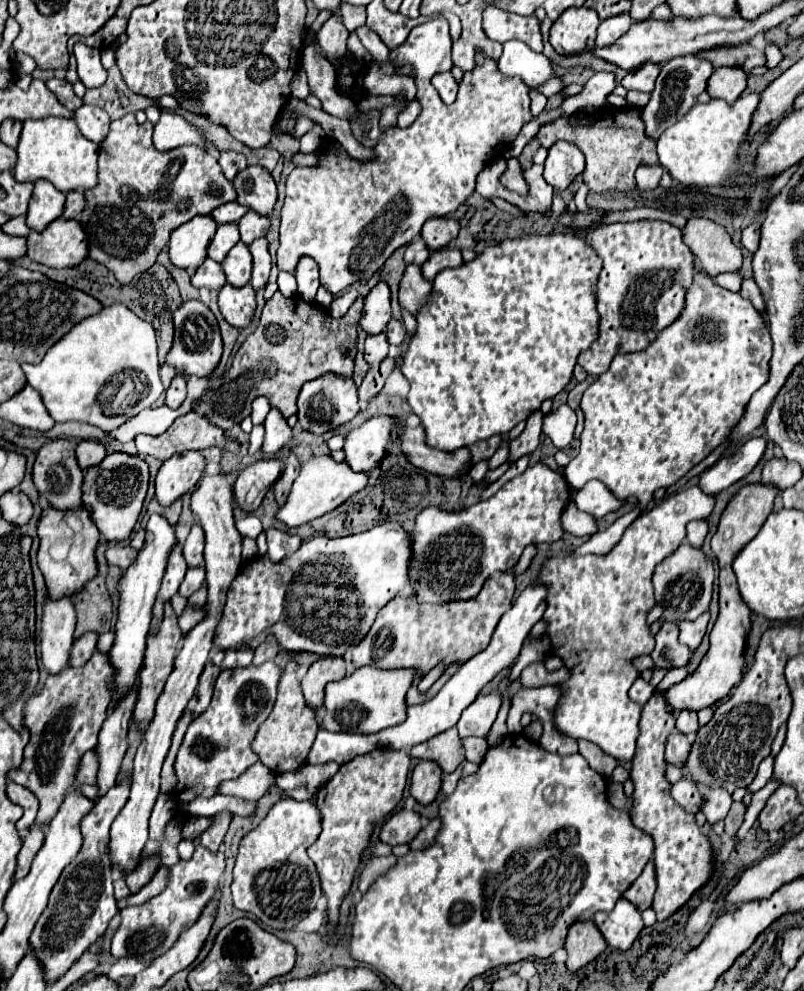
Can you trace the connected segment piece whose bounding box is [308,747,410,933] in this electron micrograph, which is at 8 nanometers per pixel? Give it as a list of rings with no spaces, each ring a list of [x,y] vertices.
[[[374,749],[372,753],[354,757],[318,791],[318,809],[322,811],[322,833],[314,845],[308,847],[308,855],[314,861],[322,893],[328,899],[328,933],[338,927],[338,909],[346,893],[350,893],[354,875],[360,867],[362,853],[372,845],[372,833],[402,801],[406,789],[406,775],[410,767],[410,755],[394,749]]]

